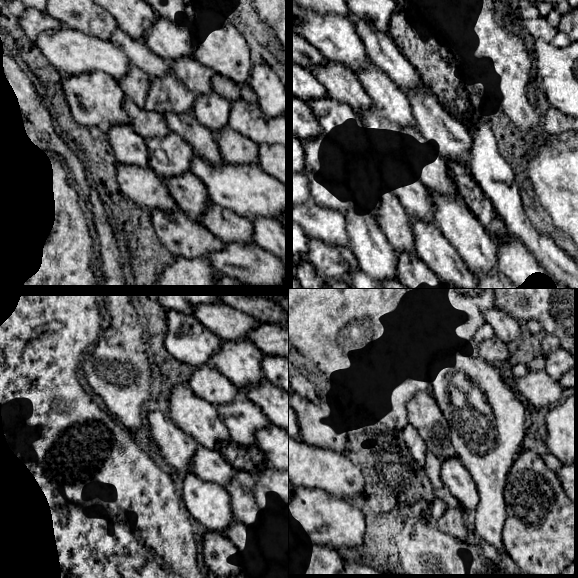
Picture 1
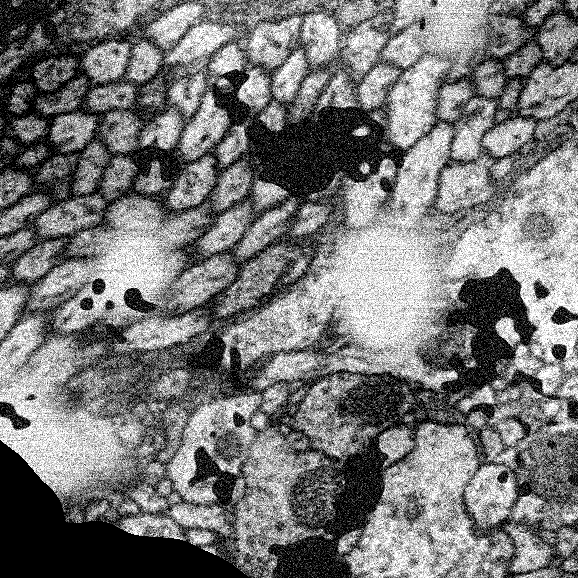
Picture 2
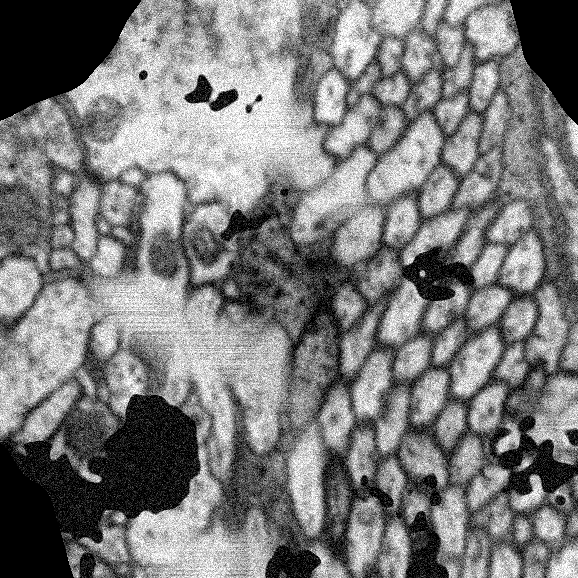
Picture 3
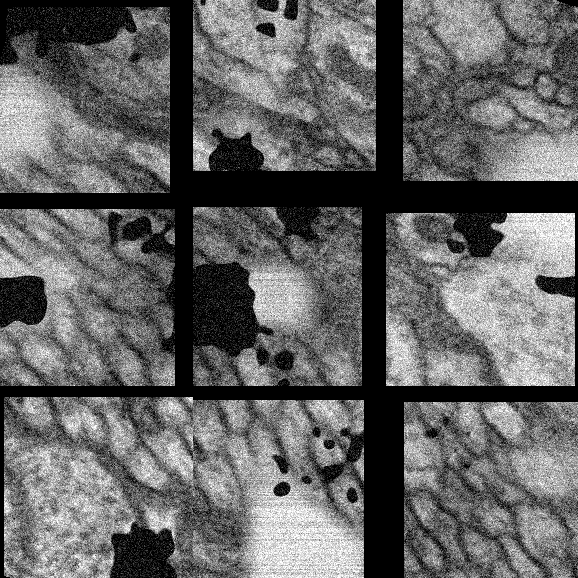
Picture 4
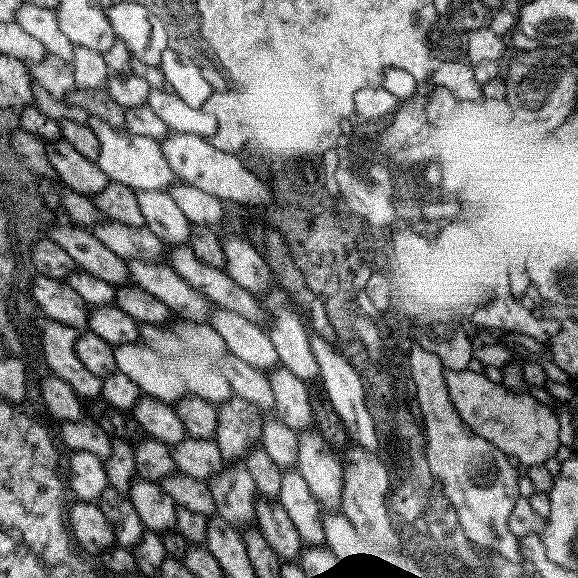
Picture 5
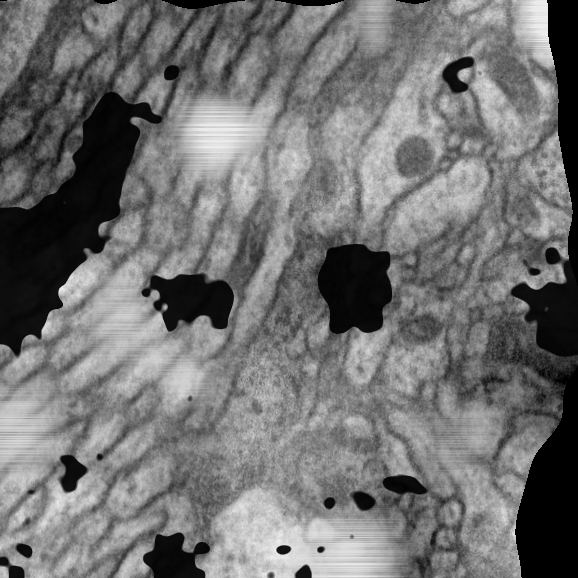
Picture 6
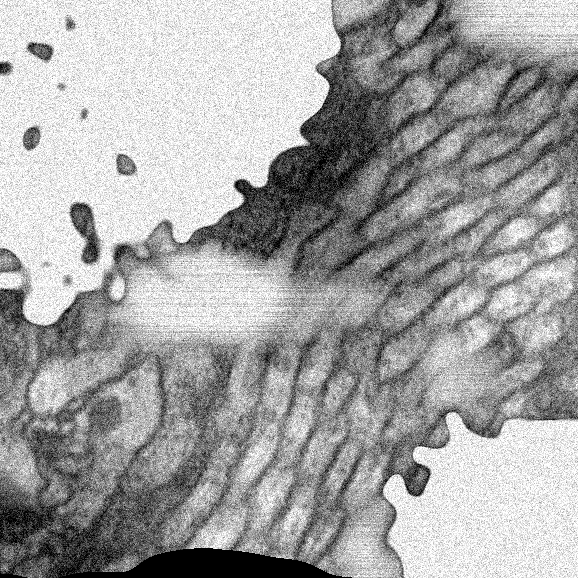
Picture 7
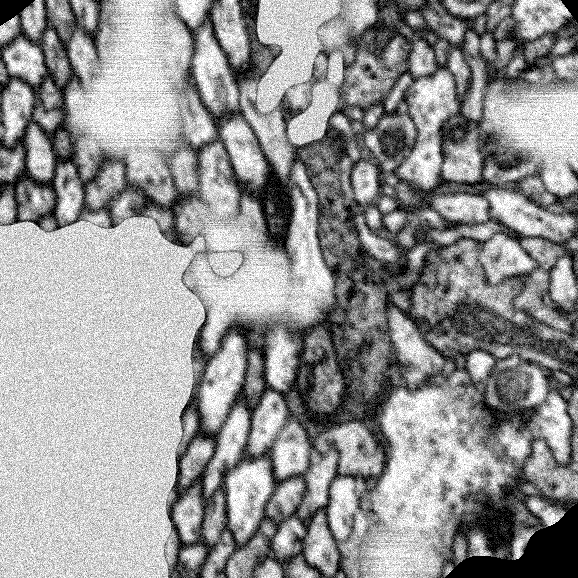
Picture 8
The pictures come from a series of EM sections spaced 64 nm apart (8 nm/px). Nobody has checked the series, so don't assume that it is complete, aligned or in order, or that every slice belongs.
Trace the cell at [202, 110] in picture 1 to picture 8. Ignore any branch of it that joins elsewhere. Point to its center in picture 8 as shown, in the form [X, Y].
[286, 546]

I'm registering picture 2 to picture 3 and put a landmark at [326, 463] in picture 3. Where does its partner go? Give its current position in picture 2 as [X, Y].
[189, 295]

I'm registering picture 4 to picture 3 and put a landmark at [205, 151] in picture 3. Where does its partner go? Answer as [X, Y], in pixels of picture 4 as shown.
[511, 284]

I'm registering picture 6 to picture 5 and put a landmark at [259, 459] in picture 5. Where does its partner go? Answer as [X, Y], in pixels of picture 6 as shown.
[192, 178]

